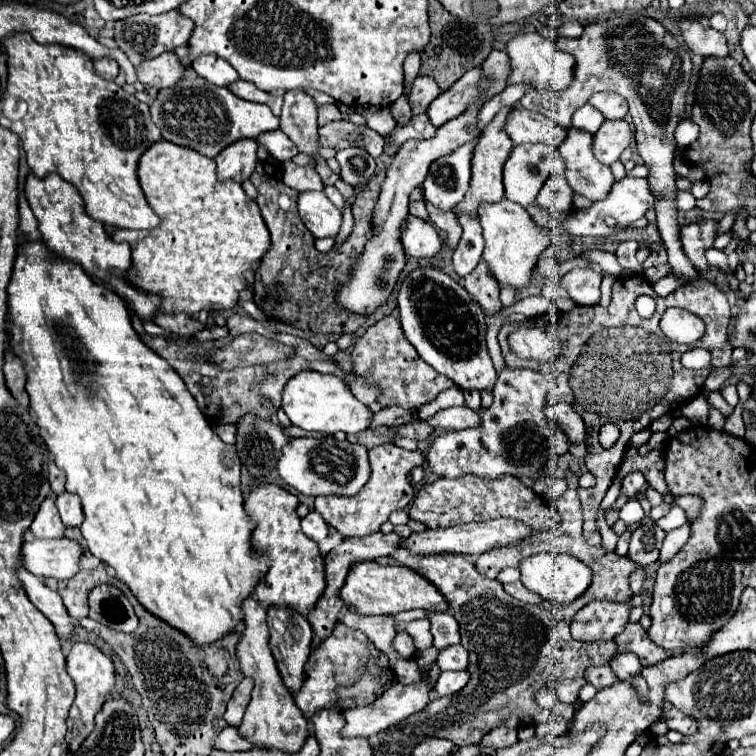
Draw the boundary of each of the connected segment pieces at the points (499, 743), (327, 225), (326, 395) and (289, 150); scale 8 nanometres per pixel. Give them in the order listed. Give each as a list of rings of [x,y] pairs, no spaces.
[[[497,727],[493,729],[491,733],[487,733],[483,739],[481,739],[481,745],[487,745],[487,747],[507,747],[507,745],[513,745],[517,741],[517,729],[509,729],[509,727]]]
[[[323,191],[299,193],[299,215],[315,239],[335,237],[341,229],[341,211],[325,197]]]
[[[299,371],[287,381],[283,389],[283,409],[293,425],[305,431],[319,431],[329,435],[337,431],[361,433],[363,429],[371,427],[373,419],[373,411],[353,397],[343,379],[335,375],[323,375],[319,371]]]
[[[267,131],[267,133],[261,133],[257,137],[257,143],[261,147],[265,147],[269,151],[269,155],[275,159],[275,161],[289,161],[291,157],[295,157],[299,151],[295,147],[295,143],[281,131]]]

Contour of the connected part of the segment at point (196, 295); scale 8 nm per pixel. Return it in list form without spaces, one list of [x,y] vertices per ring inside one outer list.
[[[157,141],[143,153],[139,161],[139,183],[151,207],[159,213],[161,225],[151,231],[117,229],[113,233],[113,239],[129,243],[133,253],[133,267],[127,271],[127,279],[143,291],[161,293],[161,313],[197,315],[201,311],[237,307],[239,293],[247,287],[245,273],[261,263],[271,247],[271,235],[257,201],[251,199],[237,181],[217,181],[213,159],[195,153],[193,149],[183,149],[171,141]]]

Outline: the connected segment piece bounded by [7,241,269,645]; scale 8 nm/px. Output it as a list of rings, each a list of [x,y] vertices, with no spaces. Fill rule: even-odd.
[[[23,241],[17,247],[17,259],[13,267],[13,279],[9,285],[9,349],[15,357],[21,357],[27,383],[25,389],[31,399],[31,409],[37,415],[37,425],[41,431],[41,437],[45,439],[45,445],[49,453],[53,455],[55,465],[67,475],[65,489],[69,493],[77,493],[83,505],[85,521],[81,525],[81,533],[85,539],[85,545],[89,553],[99,557],[105,565],[115,569],[117,579],[127,583],[131,593],[139,599],[139,603],[149,609],[155,617],[167,621],[169,625],[181,629],[187,633],[197,645],[207,645],[211,641],[217,641],[219,637],[227,635],[241,623],[241,601],[255,589],[259,579],[265,575],[269,561],[267,557],[255,557],[251,551],[251,521],[245,515],[243,509],[243,497],[239,489],[239,457],[233,445],[227,445],[219,439],[219,435],[213,431],[201,409],[197,407],[197,401],[189,393],[185,381],[181,375],[155,351],[151,351],[141,337],[135,333],[131,325],[131,311],[127,309],[125,301],[115,295],[105,285],[95,283],[81,265],[71,263],[69,259],[57,255],[51,251],[43,241]]]

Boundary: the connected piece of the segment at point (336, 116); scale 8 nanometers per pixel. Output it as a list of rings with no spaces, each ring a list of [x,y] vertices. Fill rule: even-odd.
[[[326,104],[318,107],[318,125],[323,126],[329,122],[341,120],[341,112],[334,104]]]

